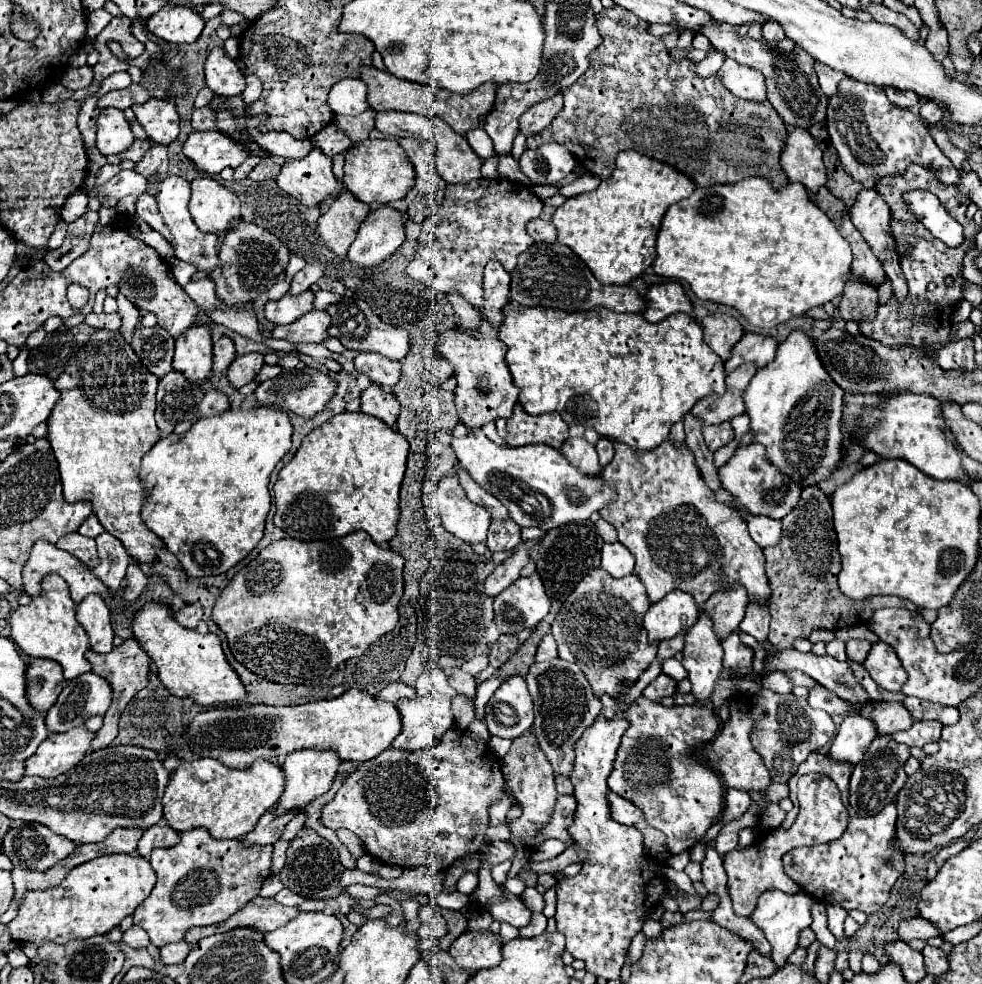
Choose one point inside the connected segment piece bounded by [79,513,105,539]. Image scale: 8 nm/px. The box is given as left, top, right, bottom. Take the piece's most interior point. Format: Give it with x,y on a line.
91,528

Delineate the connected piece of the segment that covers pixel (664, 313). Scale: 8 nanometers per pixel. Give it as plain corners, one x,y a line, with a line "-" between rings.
663,283
649,287
645,301
647,301
647,309
643,311
643,317
651,323
659,323
673,313
687,313
695,319
693,303
687,299
679,283

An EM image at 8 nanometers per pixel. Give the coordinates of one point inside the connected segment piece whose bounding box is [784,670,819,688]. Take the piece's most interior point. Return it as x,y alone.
797,678

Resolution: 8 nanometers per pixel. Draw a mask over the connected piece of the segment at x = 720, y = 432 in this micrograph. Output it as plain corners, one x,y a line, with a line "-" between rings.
719,423
719,425
709,425
709,427
703,427
703,439
705,439
705,445
709,447
709,451
717,451
721,449
723,445
731,443
733,439
733,429
731,429
731,423

